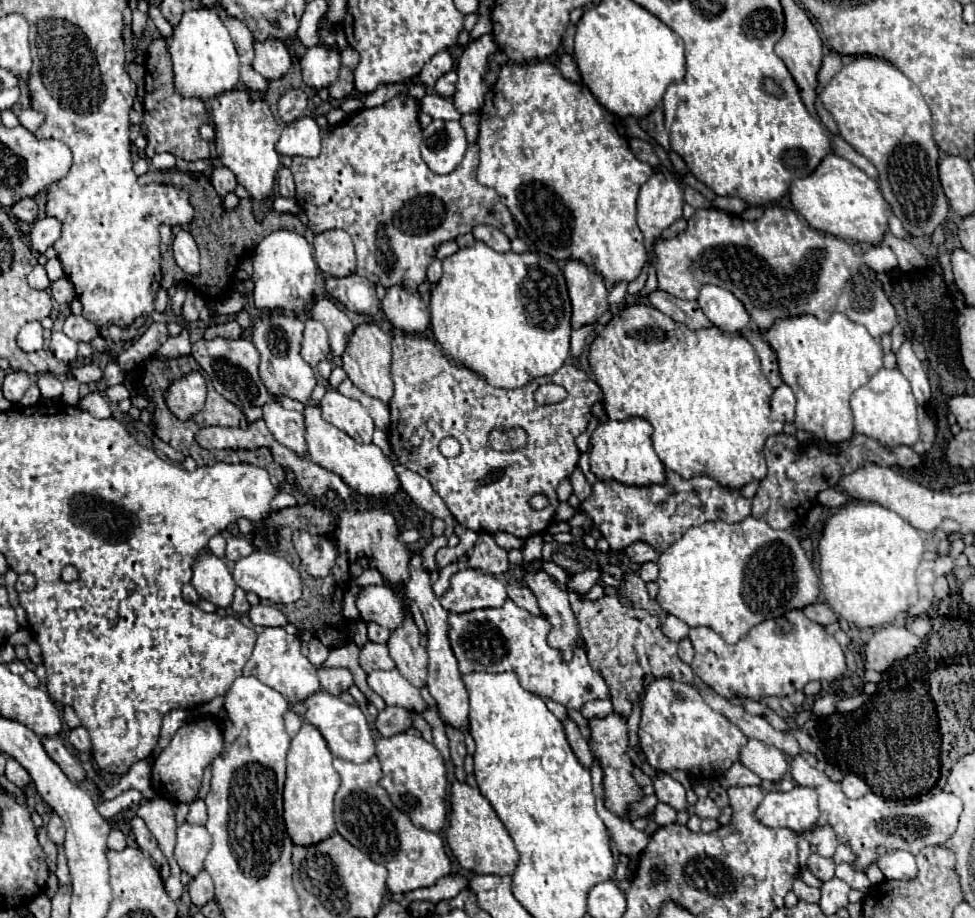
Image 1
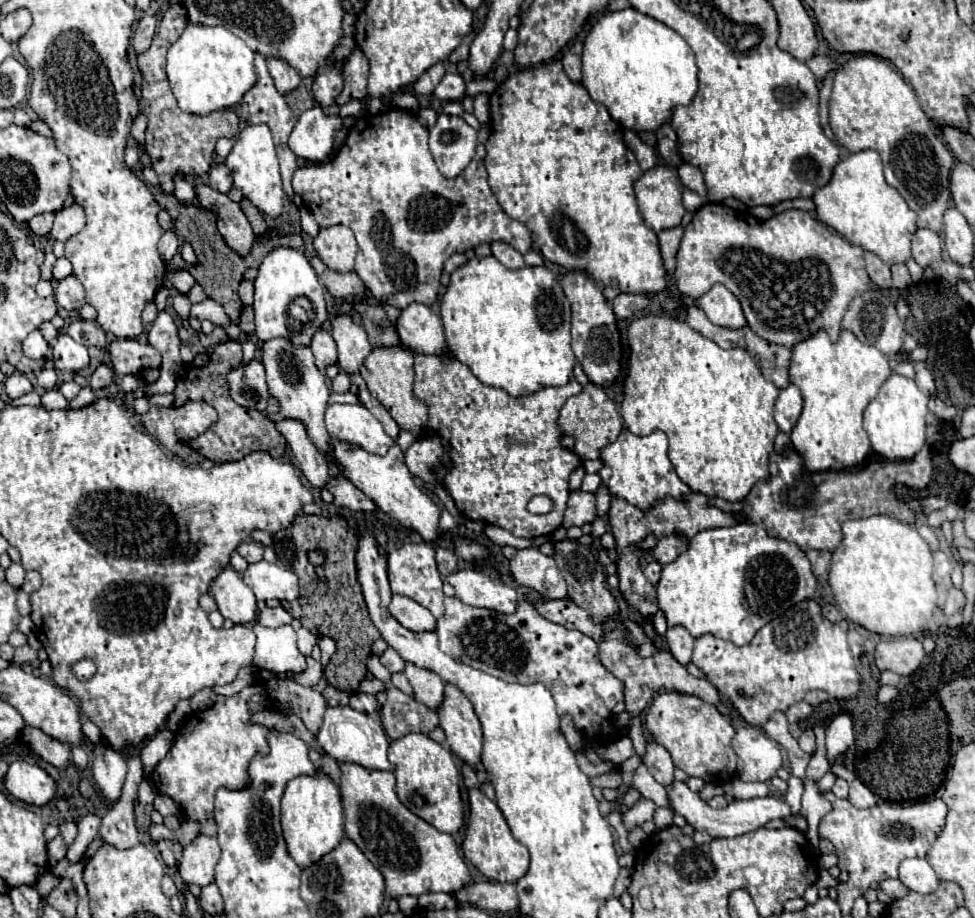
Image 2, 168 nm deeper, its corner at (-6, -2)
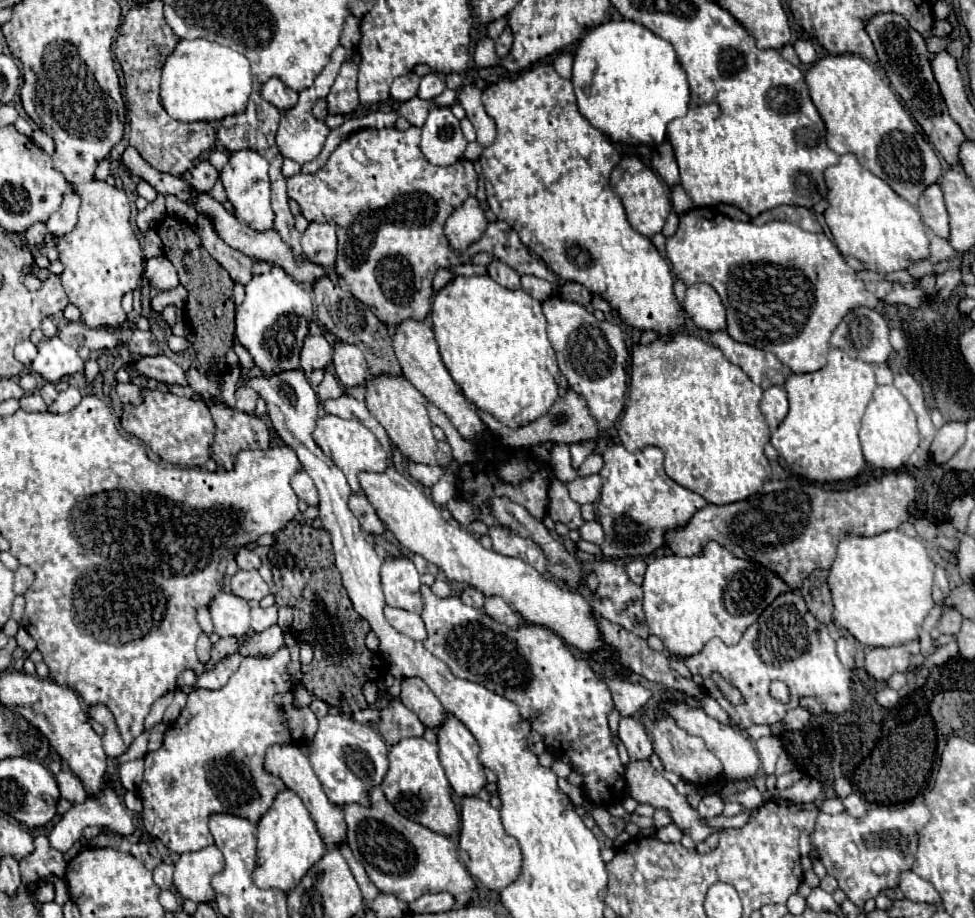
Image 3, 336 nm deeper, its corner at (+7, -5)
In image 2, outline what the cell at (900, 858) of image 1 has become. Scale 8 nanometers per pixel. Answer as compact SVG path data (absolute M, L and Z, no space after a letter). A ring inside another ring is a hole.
M905 858L899 866L899 880L919 894L935 892L939 886L939 878L925 858Z

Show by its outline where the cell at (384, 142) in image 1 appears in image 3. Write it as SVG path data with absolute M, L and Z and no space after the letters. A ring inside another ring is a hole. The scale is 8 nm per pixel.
M384 127L384 129L360 129L352 131L330 155L326 165L318 169L316 173L298 173L290 177L288 181L288 197L294 199L302 215L308 221L316 223L328 223L334 225L338 233L338 259L336 259L336 273L342 289L352 293L356 299L360 299L364 305L372 309L372 313L386 325L398 325L404 319L426 319L430 305L432 305L432 279L434 273L442 267L460 265L474 257L480 251L490 253L492 257L498 257L506 265L510 265L520 275L536 275L554 285L556 277L546 265L538 265L536 259L530 255L526 245L522 247L522 241L514 229L506 223L488 223L484 235L476 241L476 247L468 247L464 251L454 251L450 247L448 237L444 235L444 223L454 211L456 205L462 205L468 197L472 197L478 189L478 173L474 171L472 163L468 159L460 159L458 163L450 167L432 167L422 151L420 151L420 129L410 127L406 131L400 131L396 127ZM356 151L364 151L366 163L360 163L354 155Z

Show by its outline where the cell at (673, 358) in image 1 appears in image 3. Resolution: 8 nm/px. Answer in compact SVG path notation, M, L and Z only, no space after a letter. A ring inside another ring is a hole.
M676 333L672 335L670 339L664 339L664 337L658 337L656 341L648 343L648 345L642 345L642 343L634 343L632 345L632 367L630 367L630 391L628 391L628 399L626 399L626 407L622 411L622 417L620 417L620 423L618 423L618 435L620 435L620 441L626 449L630 451L638 451L646 445L654 445L654 447L660 447L662 453L664 453L664 469L666 469L666 475L676 481L678 485L702 495L708 503L714 503L714 505L728 505L728 503L734 503L734 501L742 501L750 495L754 495L764 479L770 477L770 465L768 465L768 459L764 455L764 445L768 443L770 439L770 429L760 413L760 399L762 399L762 387L754 385L750 381L750 377L736 365L732 365L728 359L724 359L722 351L716 349L714 345L710 343L704 343L702 339L694 337L694 335L686 335L686 333Z

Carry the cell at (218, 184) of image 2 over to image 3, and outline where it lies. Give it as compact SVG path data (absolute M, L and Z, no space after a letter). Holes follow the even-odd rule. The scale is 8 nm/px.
M200 161L200 163L192 169L192 181L190 181L190 185L192 185L196 191L200 191L200 193L208 193L208 191L214 187L216 179L218 179L216 167L214 167L210 161Z

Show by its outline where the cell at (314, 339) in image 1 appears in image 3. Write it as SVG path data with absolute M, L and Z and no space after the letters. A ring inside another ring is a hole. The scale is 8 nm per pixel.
M308 335L300 351L300 367L306 375L314 369L324 369L332 361L332 347L322 335Z

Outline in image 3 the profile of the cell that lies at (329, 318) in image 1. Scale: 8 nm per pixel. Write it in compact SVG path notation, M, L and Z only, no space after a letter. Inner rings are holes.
M338 341L334 345L332 363L334 363L336 377L342 381L344 387L364 385L364 381L370 377L370 371L368 371L368 365L366 365L362 351L352 343Z

